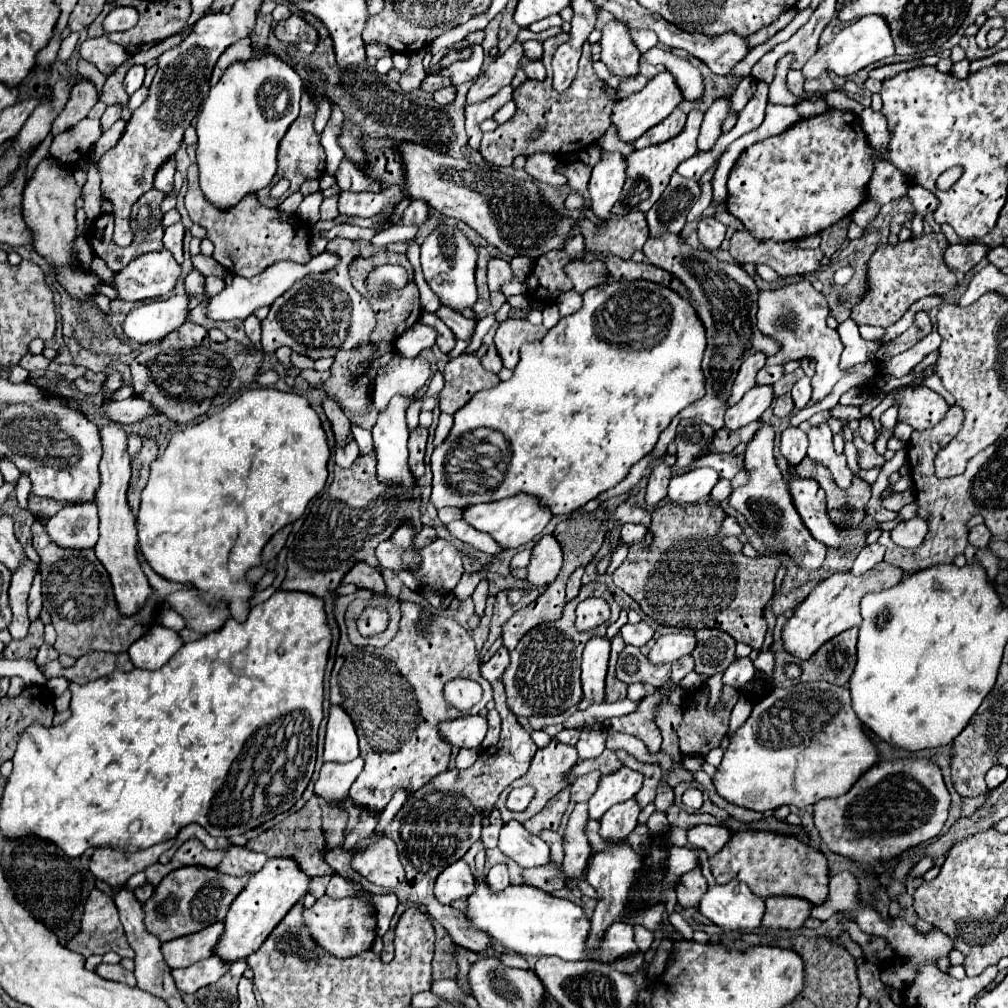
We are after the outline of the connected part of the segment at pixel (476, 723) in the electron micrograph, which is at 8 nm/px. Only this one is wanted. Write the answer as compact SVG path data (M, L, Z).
M473 715L473 717L459 717L455 721L443 723L443 737L457 747L479 747L487 733L487 719Z

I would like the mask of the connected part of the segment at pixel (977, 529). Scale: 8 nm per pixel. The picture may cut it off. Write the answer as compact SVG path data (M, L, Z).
M981 523L981 525L975 525L971 531L969 531L969 541L973 543L973 545L977 545L977 547L985 547L989 541L991 541L991 531L989 531L989 527L985 525L985 523Z

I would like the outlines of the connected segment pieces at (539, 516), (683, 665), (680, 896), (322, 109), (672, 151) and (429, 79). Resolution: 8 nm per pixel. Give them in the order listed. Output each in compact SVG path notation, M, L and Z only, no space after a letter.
M517 493L513 497L507 497L507 499L499 499L499 501L493 501L493 503L479 503L479 505L473 505L469 507L465 513L463 513L465 521L469 525L473 525L475 529L479 531L487 531L493 535L493 539L497 539L499 545L511 549L511 547L519 547L527 541L531 541L535 535L539 535L547 523L551 521L553 513L547 505L541 503L541 499L537 495L527 495L527 493Z
M691 655L675 661L675 663L673 663L673 671L671 671L671 681L673 681L675 685L679 685L681 679L683 679L687 673L691 673L693 669L695 669L695 663L693 663L693 657L691 657Z
M695 867L693 871L683 875L683 883L677 887L677 901L679 905L697 907L701 901L701 895L707 893L707 879L701 875L701 869Z
M324 95L319 105L317 106L316 115L314 119L314 129L322 134L329 118L331 116L331 102L330 99Z
M695 109L687 115L685 129L679 135L675 135L673 139L669 139L665 143L657 143L657 145L649 145L645 149L637 149L637 151L633 151L631 155L625 157L625 161L627 161L627 181L625 181L623 193L619 197L619 203L613 207L615 215L625 215L625 213L631 213L631 211L647 213L655 205L655 201L658 201L667 185L669 185L671 175L677 169L677 165L697 153L697 137L699 137L701 121L703 121L703 111Z
M429 73L429 75L423 79L423 83L421 83L421 91L425 91L425 93L435 93L435 91L441 89L443 85L445 85L443 77Z

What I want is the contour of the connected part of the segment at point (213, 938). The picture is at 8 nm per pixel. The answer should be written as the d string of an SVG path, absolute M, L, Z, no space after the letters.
M223 921L211 923L203 931L179 937L171 943L163 943L161 951L169 967L189 967L201 959L207 959L215 953L215 947L223 935Z

